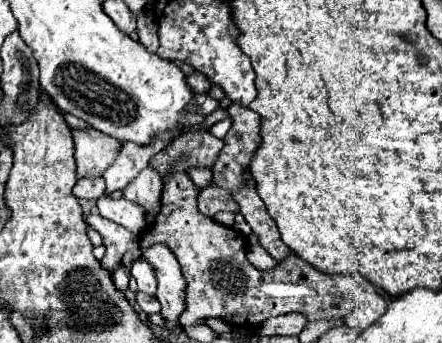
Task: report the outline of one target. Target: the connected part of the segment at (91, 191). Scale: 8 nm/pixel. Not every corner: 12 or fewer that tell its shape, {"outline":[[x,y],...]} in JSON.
{"outline":[[80,178],[76,198],[96,200],[104,192],[104,178]]}

